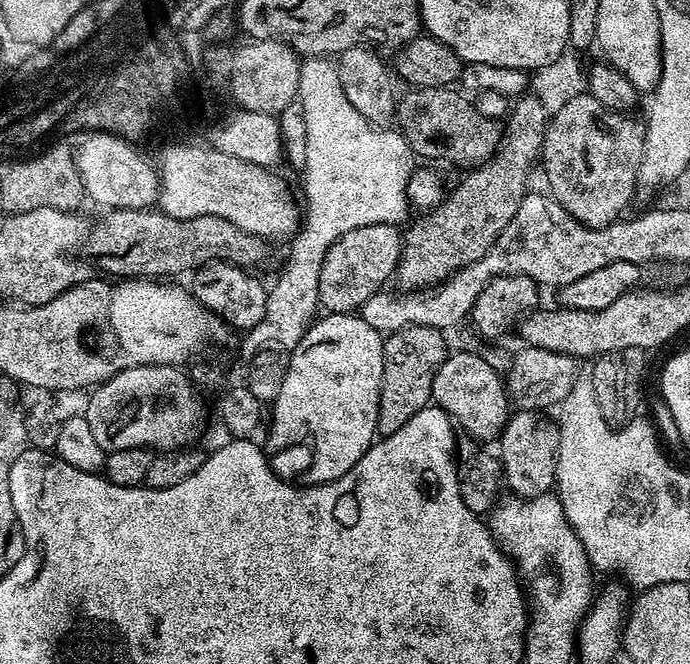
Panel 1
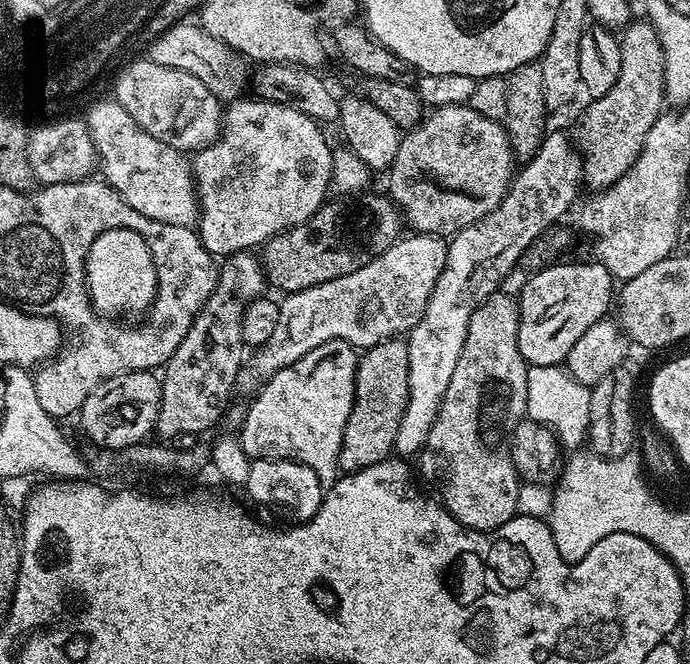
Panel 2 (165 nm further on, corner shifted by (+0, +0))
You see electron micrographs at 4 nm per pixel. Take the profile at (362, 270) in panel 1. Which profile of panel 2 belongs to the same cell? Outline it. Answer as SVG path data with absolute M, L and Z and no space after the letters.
M467 104L442 106L431 109L416 127L401 135L397 157L386 172L386 192L415 231L451 238L500 205L514 179L512 164L512 147L501 121L482 118L478 110Z

